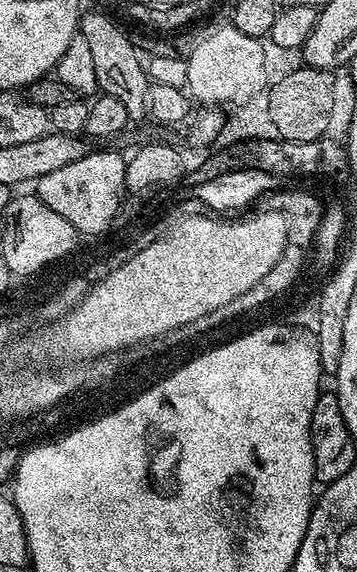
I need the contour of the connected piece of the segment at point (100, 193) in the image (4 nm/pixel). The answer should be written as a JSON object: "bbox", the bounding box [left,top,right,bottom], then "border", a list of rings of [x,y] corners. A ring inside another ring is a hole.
{"bbox":[35,149,125,234],"border":[[[105,149],[102,153],[91,151],[83,159],[75,159],[75,163],[67,163],[67,167],[59,167],[59,171],[51,171],[51,175],[43,175],[35,182],[35,195],[44,205],[51,207],[71,227],[75,227],[78,234],[101,233],[108,225],[113,225],[117,219],[113,209],[123,203],[125,188],[124,156]]]}

